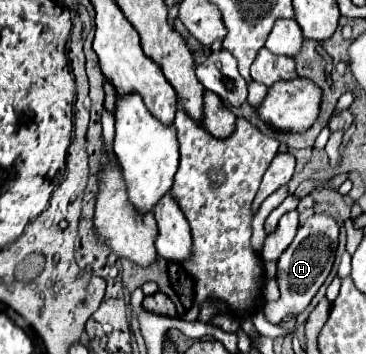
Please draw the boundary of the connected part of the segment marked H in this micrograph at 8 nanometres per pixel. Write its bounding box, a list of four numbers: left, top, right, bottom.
[264,213,338,323]

